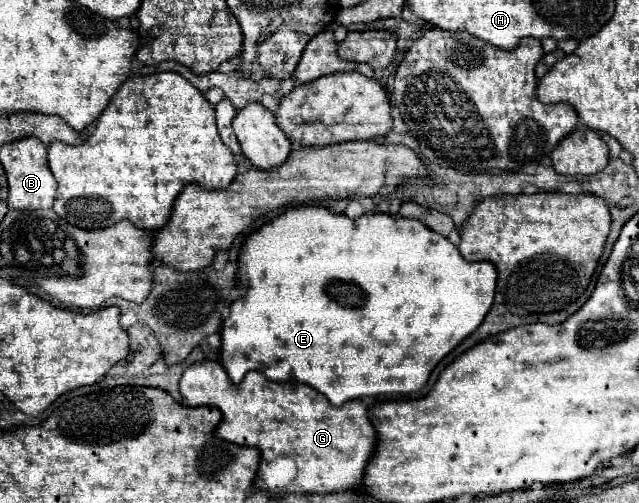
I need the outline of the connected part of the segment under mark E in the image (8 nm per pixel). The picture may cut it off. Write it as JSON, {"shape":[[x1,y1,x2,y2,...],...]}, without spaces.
{"shape":[[298,206,288,208,284,214,274,218,272,222,266,222,262,228,246,236,240,256,238,256,238,270,236,280,244,288,244,296,236,298,230,304,230,316,222,324,222,366,226,368,228,360,228,376,234,384,238,384,248,370,260,370,264,372,270,381,283,382,283,373,290,374,296,382,308,384,322,392,330,404,342,406,348,400,364,398,364,396,380,396,380,394,410,394,420,390,426,382,434,366,452,352,464,338,468,338,486,318,486,314,492,308,494,302,494,290,496,290,496,268,490,262,468,262,460,256,458,248,442,234,436,234,434,230,426,228,418,220,392,216,384,212,374,214,362,214,360,218,352,220,346,214,334,214,328,208,322,206]]}

